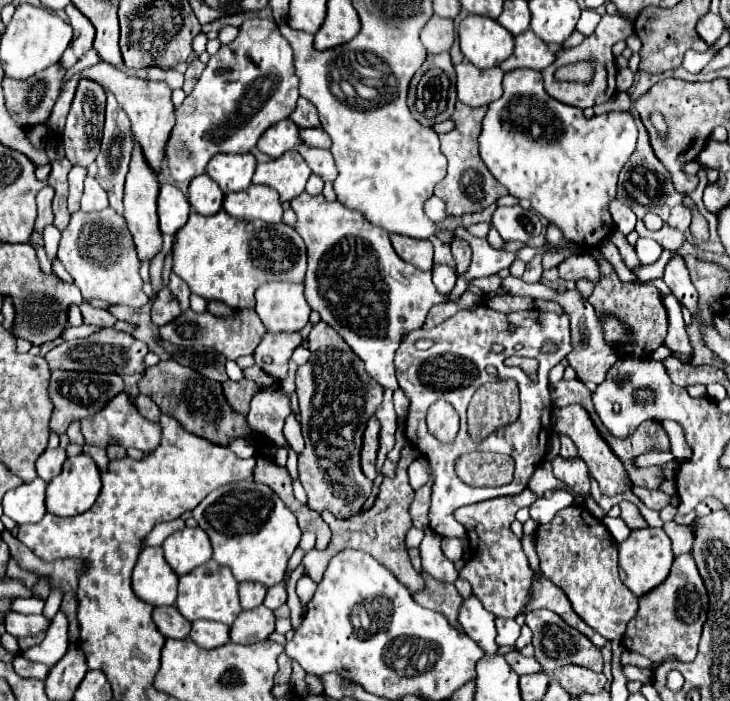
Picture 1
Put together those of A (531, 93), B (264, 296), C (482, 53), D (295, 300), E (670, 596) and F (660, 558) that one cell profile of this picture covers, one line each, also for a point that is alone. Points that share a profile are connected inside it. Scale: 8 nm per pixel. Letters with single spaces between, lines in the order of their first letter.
A
B D
C
E
F

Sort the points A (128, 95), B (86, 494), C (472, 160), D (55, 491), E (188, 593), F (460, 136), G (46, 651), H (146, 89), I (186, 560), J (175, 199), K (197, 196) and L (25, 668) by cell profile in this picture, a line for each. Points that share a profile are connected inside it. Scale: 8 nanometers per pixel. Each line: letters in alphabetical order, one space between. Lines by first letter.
A H
B D
C F
E
G
I
J
K
L

